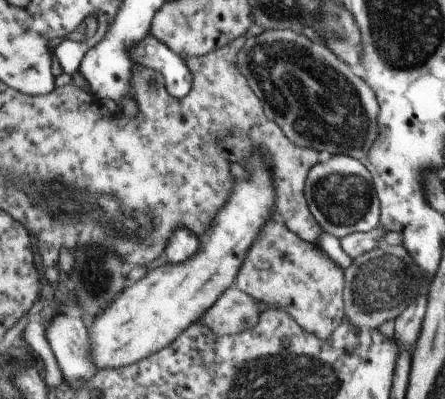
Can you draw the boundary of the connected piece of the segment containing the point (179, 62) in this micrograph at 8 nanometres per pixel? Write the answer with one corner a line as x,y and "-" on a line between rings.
153,33
139,41
130,53
135,63
164,74
171,96
182,99
191,92
194,76
185,64
186,59
153,36

